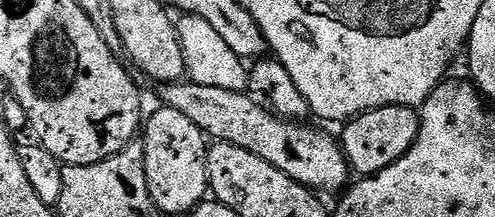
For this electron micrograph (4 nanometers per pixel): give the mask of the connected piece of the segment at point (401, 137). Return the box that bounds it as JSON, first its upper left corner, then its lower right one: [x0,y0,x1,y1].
[339,107,421,176]

